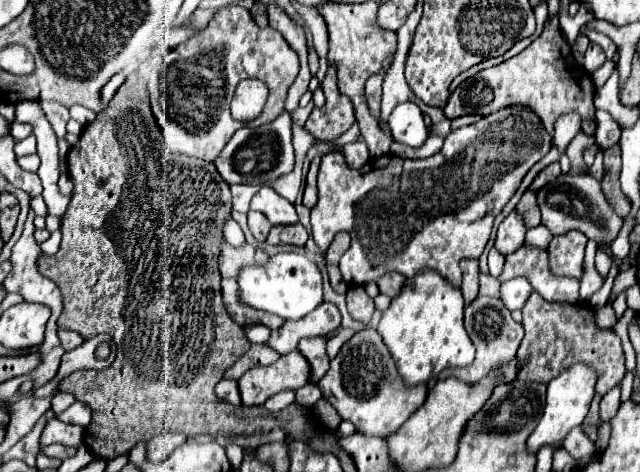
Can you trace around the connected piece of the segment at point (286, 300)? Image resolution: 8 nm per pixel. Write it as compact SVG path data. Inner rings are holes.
M277 253L269 257L269 263L263 267L245 267L239 273L237 283L239 283L241 301L245 301L255 309L275 313L285 321L291 319L297 321L323 303L321 273L317 265L301 253Z

